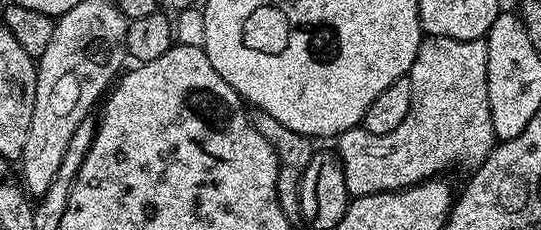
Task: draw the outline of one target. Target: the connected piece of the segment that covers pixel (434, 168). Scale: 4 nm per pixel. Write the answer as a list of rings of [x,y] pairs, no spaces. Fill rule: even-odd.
[[[436,35],[424,38],[409,72],[413,85],[413,105],[409,105],[409,114],[405,121],[401,121],[401,125],[393,129],[393,133],[363,133],[360,134],[360,139],[351,139],[355,137],[350,134],[338,136],[337,154],[345,173],[348,194],[354,197],[382,191],[402,191],[404,187],[414,187],[417,183],[426,183],[442,176],[447,173],[443,171],[450,167],[480,167],[497,142],[489,109],[488,65],[486,38],[469,41]]]

